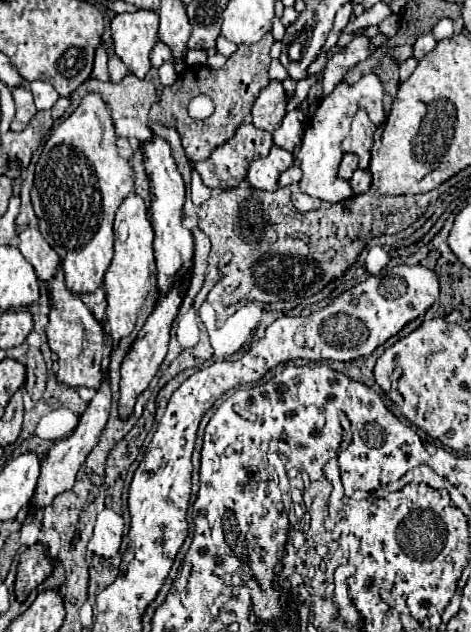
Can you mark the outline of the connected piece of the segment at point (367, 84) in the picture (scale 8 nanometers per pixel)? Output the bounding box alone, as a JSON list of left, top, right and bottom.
[299,73,385,203]

